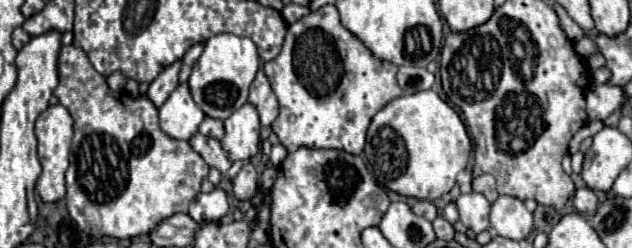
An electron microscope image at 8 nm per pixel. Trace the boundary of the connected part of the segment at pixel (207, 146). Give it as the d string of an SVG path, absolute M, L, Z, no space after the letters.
M195 134L189 142L191 142L191 148L193 148L197 154L201 154L201 158L203 158L209 166L217 168L221 174L225 174L225 172L231 168L233 160L227 156L227 152L223 152L223 146L221 146L219 140L213 140L213 138L205 138L205 136L201 136L201 134Z

